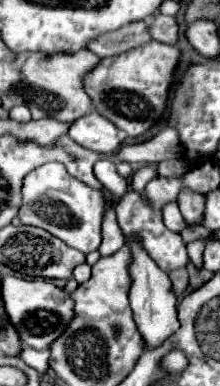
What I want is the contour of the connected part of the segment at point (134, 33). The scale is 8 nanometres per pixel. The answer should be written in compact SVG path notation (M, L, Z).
M137 21L137 23L129 23L123 29L117 29L113 33L105 33L99 39L91 41L89 49L103 57L113 57L113 55L121 55L125 51L131 51L139 45L145 45L153 41L149 35L149 25L147 21Z

